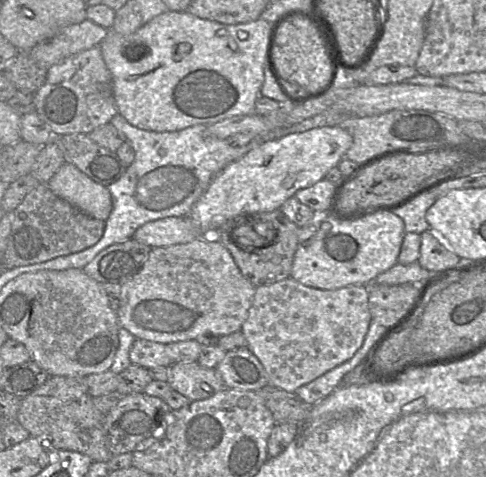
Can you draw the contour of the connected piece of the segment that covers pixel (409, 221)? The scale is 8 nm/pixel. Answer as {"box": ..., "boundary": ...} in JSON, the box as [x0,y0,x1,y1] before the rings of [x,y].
{"box":[393,191,445,242],"boundary":[[[430,191],[420,195],[409,204],[395,210],[393,213],[404,221],[405,232],[421,234],[426,230],[431,230],[431,234],[440,242],[440,238],[445,237],[436,229],[431,228],[425,218],[426,211],[435,201],[436,196]]]}

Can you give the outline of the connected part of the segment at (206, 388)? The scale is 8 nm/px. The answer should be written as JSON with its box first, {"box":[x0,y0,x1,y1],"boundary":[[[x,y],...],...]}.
{"box":[167,362,225,401],"boundary":[[[197,362],[173,363],[167,382],[172,390],[190,401],[207,399],[225,389],[221,377],[214,368],[204,368]]]}

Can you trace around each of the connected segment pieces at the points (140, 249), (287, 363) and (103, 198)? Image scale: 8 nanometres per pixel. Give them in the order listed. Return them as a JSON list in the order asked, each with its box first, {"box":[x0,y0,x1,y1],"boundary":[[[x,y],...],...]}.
[{"box":[82,238,151,285],"boundary":[[[131,238],[103,249],[82,270],[99,283],[123,285],[142,269],[151,250]]]},{"box":[241,277,371,392],"boundary":[[[288,277],[273,284],[256,287],[241,331],[247,340],[247,349],[258,358],[267,373],[267,386],[294,392],[350,359],[361,347],[371,320],[367,285],[347,285],[323,290],[305,286]]]},{"box":[46,162,112,221],"boundary":[[[64,162],[46,184],[55,195],[93,218],[106,221],[112,211],[108,187],[95,182],[73,164]]]}]

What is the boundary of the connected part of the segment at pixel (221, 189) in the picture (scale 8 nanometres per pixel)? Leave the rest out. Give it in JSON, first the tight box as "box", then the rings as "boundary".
{"box":[189,125,352,235],"boundary":[[[339,125],[312,128],[264,141],[217,174],[189,216],[200,225],[203,235],[213,235],[229,219],[279,209],[298,190],[324,179],[326,173],[345,157],[352,143],[351,134]]]}

